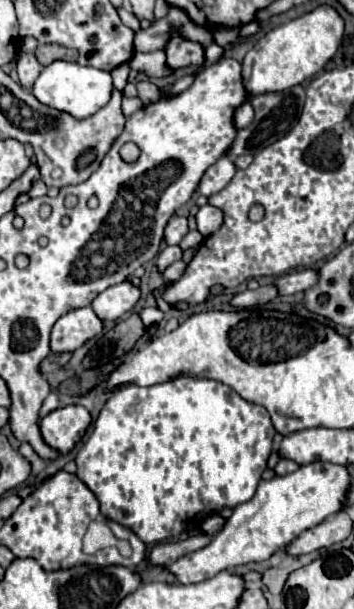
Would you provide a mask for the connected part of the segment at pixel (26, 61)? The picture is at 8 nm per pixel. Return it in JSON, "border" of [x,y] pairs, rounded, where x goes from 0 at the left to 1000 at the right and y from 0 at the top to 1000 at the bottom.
{"border":[[[68,89],[51,99],[51,128],[62,144],[73,144],[79,151],[90,151],[90,138],[102,135],[102,125],[113,125],[113,118],[119,118],[119,108],[96,95],[96,89]]]}

